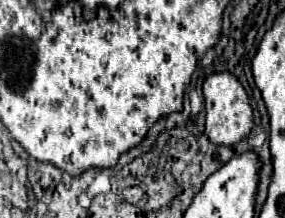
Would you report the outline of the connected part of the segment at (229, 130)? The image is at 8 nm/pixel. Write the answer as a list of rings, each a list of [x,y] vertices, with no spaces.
[[[229,71],[213,73],[203,81],[203,97],[205,97],[205,133],[215,145],[235,145],[241,141],[253,127],[253,111],[249,105],[249,97],[243,85]]]

